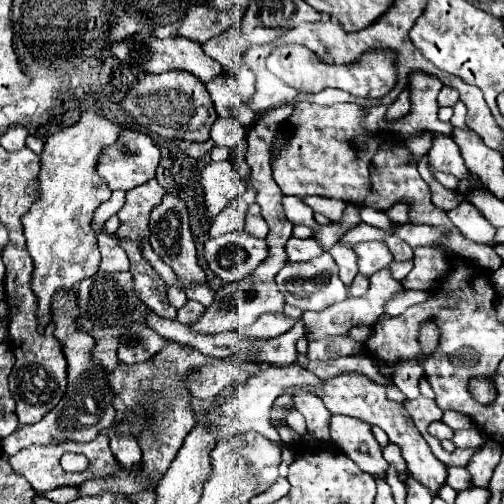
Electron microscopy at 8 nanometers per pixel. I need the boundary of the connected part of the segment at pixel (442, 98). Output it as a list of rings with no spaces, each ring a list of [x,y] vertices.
[[[447,86],[441,88],[439,98],[437,98],[439,106],[453,106],[457,100],[459,100],[459,94],[457,94],[453,88],[447,88]]]

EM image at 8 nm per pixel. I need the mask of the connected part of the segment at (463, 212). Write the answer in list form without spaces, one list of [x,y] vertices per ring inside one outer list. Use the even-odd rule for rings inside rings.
[[[461,202],[455,210],[447,214],[451,220],[455,220],[455,226],[465,238],[473,242],[483,242],[483,244],[493,242],[493,236],[495,236],[493,224],[485,216],[481,216],[481,212],[471,202]]]

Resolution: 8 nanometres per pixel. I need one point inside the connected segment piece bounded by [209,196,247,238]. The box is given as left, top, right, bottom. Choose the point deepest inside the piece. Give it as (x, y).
(232, 218)

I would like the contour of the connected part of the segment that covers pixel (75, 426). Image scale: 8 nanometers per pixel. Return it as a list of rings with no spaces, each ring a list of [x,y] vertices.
[[[75,290],[57,292],[51,308],[51,322],[55,324],[55,338],[63,344],[63,354],[67,358],[67,392],[63,400],[43,416],[41,422],[19,426],[11,436],[3,440],[3,450],[7,456],[19,452],[21,448],[33,444],[59,444],[65,440],[89,442],[101,430],[107,430],[117,422],[115,406],[111,404],[111,388],[107,388],[107,372],[99,364],[91,364],[91,350],[95,348],[95,338],[89,332],[83,332],[77,324],[81,312]]]

